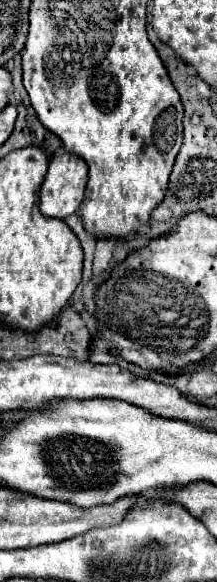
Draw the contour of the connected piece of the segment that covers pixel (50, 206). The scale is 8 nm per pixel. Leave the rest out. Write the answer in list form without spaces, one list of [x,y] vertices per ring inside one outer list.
[[[55,153],[39,189],[39,211],[47,217],[69,217],[79,209],[85,185],[87,163],[73,153]]]

